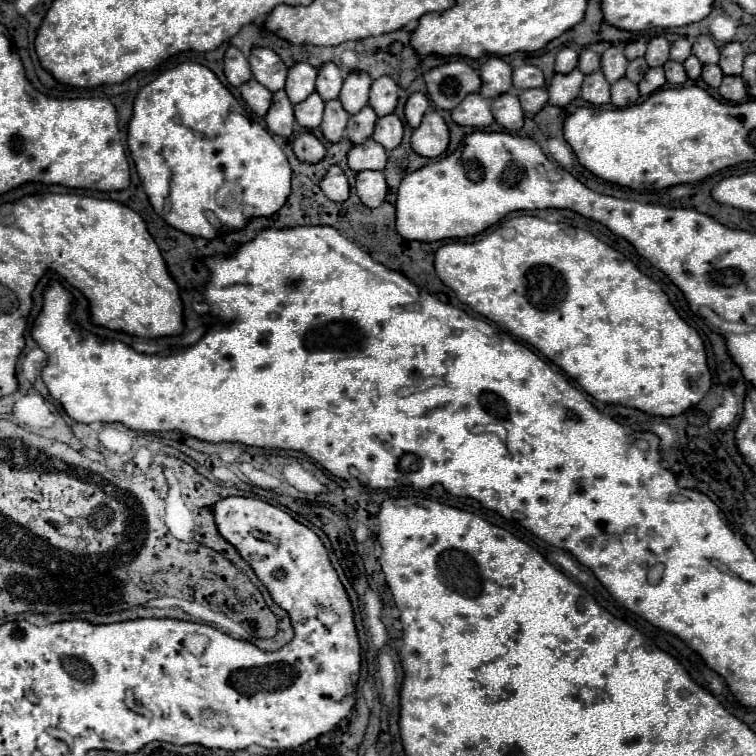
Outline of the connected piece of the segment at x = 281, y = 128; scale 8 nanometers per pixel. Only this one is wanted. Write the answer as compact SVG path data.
M279 90L273 94L273 102L271 102L271 108L265 116L265 122L273 134L279 134L279 136L291 136L293 134L293 126L295 126L293 104L289 102L285 90Z

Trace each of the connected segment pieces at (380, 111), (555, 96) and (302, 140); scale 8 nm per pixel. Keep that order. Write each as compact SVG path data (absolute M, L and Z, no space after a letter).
M381 76L373 80L371 90L369 90L369 106L375 110L377 116L385 116L395 110L397 90L399 86L389 76Z
M579 68L571 70L569 74L555 74L549 84L549 104L553 106L567 106L579 96L583 74Z
M303 132L303 134L299 134L299 136L295 138L295 142L293 142L293 152L295 152L295 156L297 156L299 160L315 164L315 162L319 162L319 160L325 156L325 146L323 146L323 142L321 142L317 136L313 136L311 132Z

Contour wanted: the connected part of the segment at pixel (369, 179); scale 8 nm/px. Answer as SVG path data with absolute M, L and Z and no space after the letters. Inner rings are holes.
M361 170L357 174L355 188L357 188L357 196L361 198L361 202L369 208L381 206L387 194L385 176L379 170Z

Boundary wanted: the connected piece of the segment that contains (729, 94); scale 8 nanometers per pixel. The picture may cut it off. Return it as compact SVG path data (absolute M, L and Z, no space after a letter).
M725 76L721 86L719 86L719 94L729 100L729 102L741 102L747 96L745 84L741 80L741 76Z

